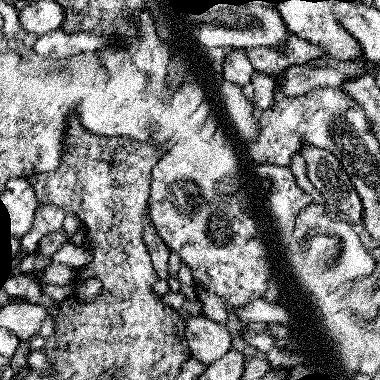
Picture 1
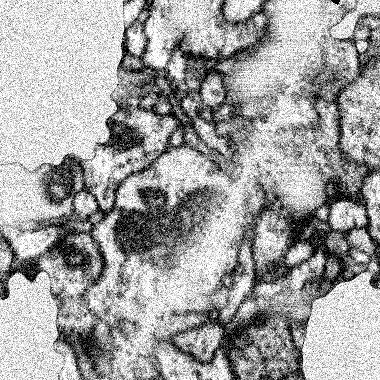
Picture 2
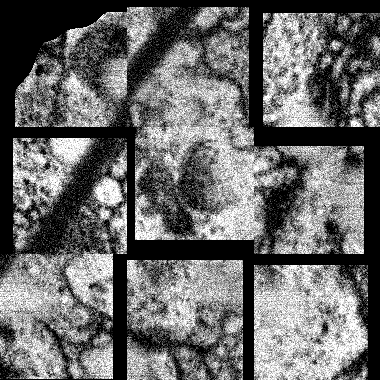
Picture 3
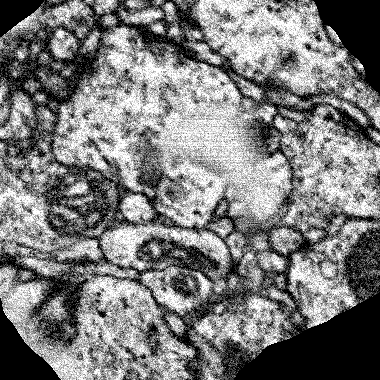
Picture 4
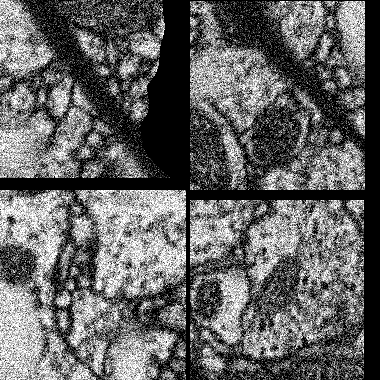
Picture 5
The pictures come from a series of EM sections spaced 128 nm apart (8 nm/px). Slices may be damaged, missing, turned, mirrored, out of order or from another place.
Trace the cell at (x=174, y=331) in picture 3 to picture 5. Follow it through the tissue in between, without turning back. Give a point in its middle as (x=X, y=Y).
(x=169, y=206)

